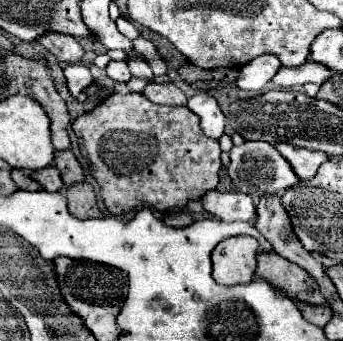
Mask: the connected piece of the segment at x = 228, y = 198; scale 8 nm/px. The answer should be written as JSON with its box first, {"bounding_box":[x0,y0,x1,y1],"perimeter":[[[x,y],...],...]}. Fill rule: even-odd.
{"bounding_box":[201,191,257,221],"perimeter":[[[209,191],[201,203],[211,217],[223,221],[253,221],[257,215],[255,201],[239,191]]]}

